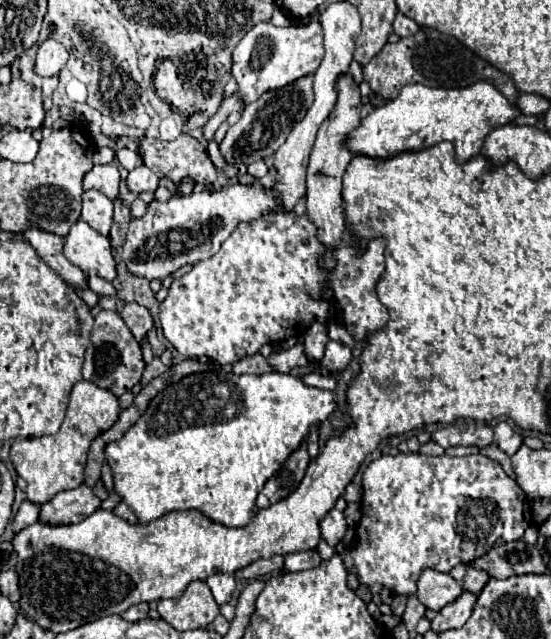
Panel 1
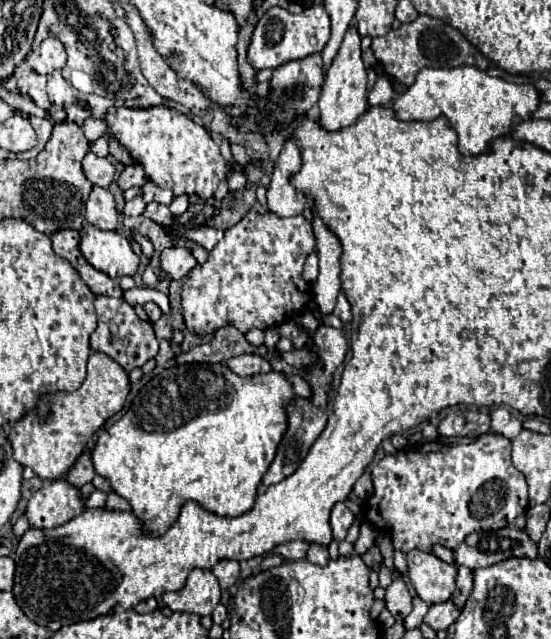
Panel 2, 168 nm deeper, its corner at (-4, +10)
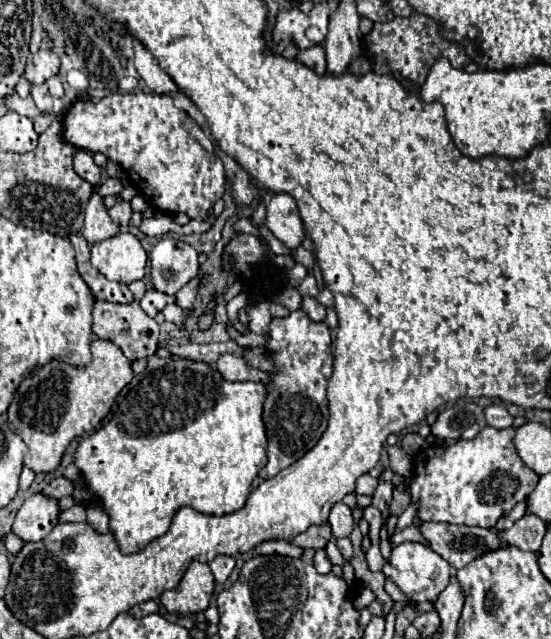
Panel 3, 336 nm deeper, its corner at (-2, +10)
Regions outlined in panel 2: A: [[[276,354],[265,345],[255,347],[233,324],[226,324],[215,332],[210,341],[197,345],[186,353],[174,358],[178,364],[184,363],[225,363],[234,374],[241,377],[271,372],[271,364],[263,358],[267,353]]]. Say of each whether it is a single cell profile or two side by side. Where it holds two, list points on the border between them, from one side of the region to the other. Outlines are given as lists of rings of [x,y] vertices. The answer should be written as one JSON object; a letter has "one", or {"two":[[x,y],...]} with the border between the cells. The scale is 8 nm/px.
{"A":{"two":[[261,355],[256,353],[240,353],[224,362]]}}

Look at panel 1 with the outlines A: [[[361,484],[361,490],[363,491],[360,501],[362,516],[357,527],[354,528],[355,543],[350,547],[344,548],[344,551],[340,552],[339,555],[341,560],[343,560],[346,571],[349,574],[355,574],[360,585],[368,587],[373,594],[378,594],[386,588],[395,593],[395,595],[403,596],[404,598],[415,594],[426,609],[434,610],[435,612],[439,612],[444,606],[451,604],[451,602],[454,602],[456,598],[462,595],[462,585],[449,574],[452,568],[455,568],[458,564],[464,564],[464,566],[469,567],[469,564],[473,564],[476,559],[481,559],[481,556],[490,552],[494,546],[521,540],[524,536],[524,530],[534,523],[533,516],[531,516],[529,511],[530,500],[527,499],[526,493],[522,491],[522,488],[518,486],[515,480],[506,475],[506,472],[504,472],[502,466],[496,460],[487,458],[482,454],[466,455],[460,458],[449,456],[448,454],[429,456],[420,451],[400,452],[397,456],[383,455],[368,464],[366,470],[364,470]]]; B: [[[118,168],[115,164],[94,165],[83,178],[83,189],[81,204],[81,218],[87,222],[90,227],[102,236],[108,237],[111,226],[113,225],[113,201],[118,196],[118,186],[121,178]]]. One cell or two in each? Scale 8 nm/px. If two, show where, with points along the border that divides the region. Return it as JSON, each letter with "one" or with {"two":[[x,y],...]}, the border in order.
{"A":{"two":[[448,573],[437,569],[426,569],[417,578],[415,594]]},"B":{"two":[[85,191],[95,188],[103,192],[112,201]]}}

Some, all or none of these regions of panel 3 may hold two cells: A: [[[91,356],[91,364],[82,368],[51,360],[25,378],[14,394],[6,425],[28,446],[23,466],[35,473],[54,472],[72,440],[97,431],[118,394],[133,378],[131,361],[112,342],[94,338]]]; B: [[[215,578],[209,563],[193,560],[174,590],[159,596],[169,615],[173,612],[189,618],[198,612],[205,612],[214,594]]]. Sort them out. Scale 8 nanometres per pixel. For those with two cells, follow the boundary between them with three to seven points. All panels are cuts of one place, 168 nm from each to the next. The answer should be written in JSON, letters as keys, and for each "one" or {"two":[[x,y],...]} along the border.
{"A":"one","B":"one"}

